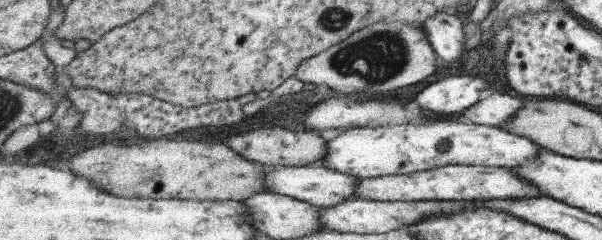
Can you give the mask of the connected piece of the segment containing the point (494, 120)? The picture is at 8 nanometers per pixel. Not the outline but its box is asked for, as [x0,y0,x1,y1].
[460,91,525,128]

